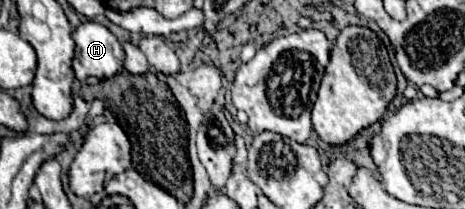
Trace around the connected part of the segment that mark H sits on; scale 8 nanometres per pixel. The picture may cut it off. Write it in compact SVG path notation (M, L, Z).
M84 21L74 29L72 39L76 43L72 69L80 83L84 83L88 77L114 77L118 69L122 69L122 45L104 25Z

